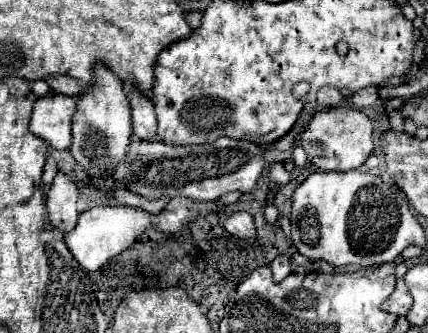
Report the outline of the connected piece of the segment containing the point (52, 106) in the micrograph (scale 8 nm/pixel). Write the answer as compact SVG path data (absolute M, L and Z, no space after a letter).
M56 93L40 97L34 103L30 131L48 141L58 151L68 149L68 145L72 145L74 113L76 113L76 99L72 97Z

